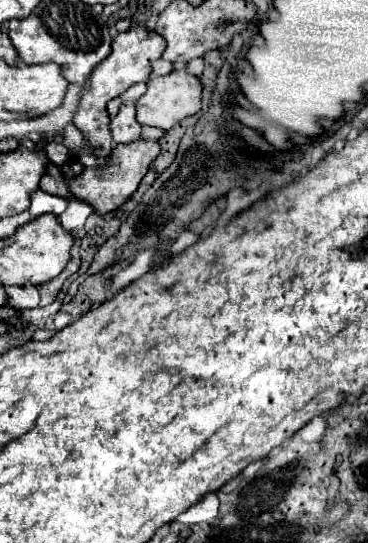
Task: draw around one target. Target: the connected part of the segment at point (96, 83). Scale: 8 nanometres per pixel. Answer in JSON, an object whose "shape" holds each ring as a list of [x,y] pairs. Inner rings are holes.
{"shape":[[[132,24],[130,30],[116,34],[116,38],[112,40],[112,54],[106,60],[102,60],[90,74],[90,78],[88,78],[90,88],[86,90],[86,94],[82,96],[82,100],[78,104],[78,112],[74,114],[74,124],[86,134],[90,144],[100,148],[102,158],[106,158],[112,152],[110,118],[106,112],[106,104],[112,98],[122,96],[132,84],[148,82],[152,64],[162,56],[164,50],[166,50],[166,40],[160,34],[148,30],[144,24]]]}

